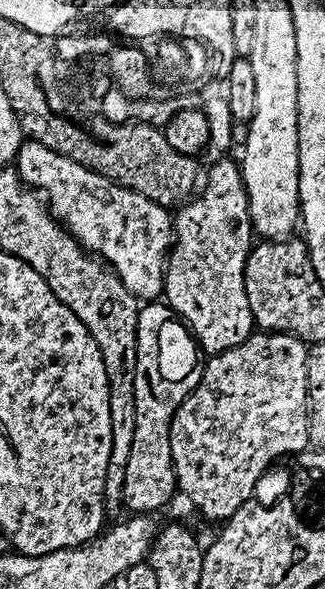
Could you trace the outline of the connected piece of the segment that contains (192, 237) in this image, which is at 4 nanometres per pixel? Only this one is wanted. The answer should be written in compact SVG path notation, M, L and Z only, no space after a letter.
M219 161L208 173L206 170L201 192L194 199L188 200L179 211L173 217L173 246L168 258L167 274L163 277L165 301L191 330L204 354L224 353L245 343L245 339L253 332L243 278L245 259L253 244L253 230L247 210L247 189L243 185L240 166L236 162L234 165L231 161Z

